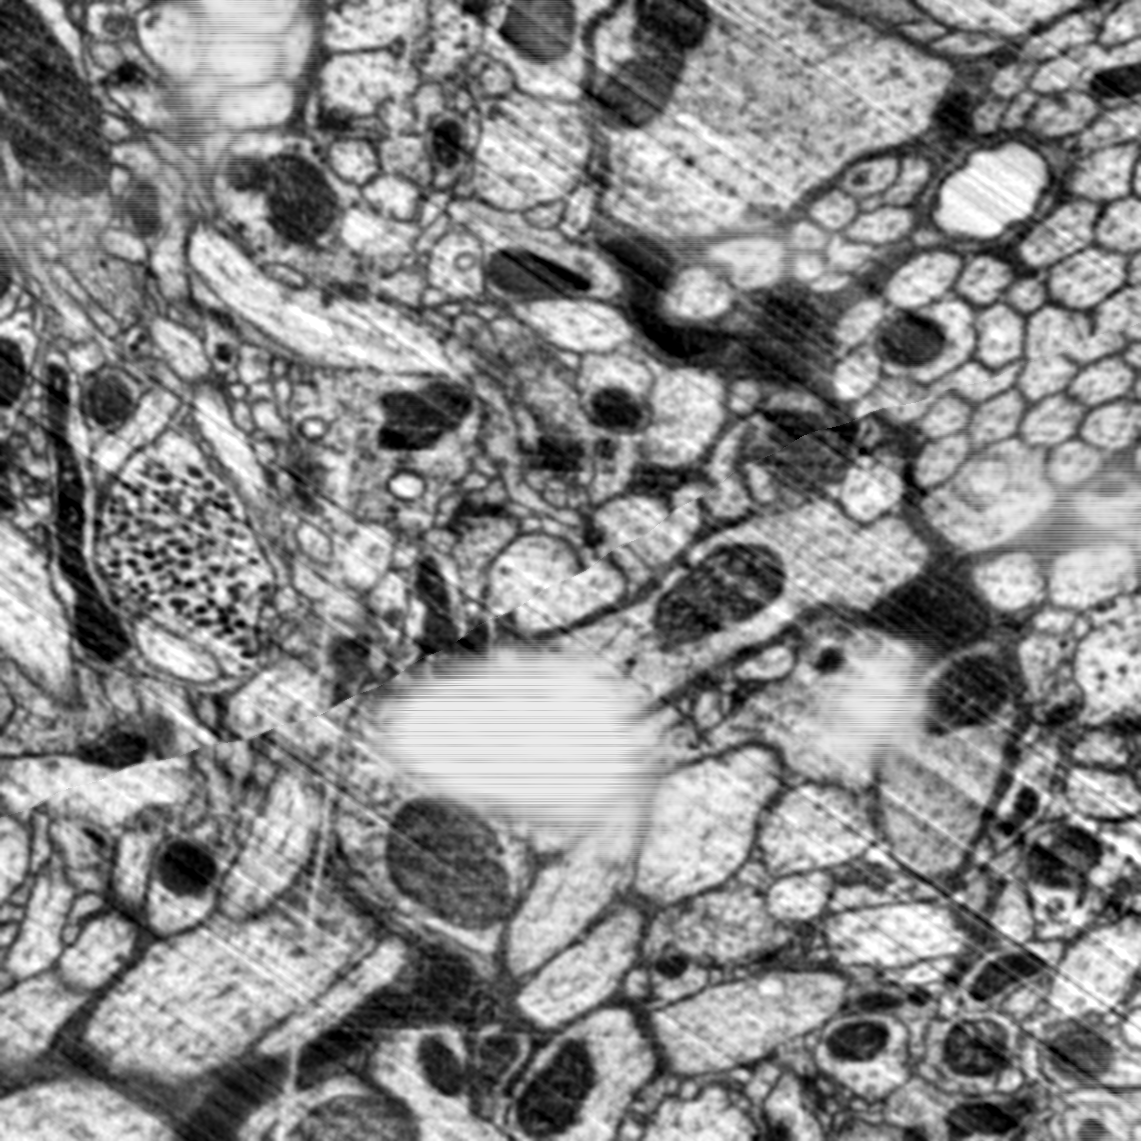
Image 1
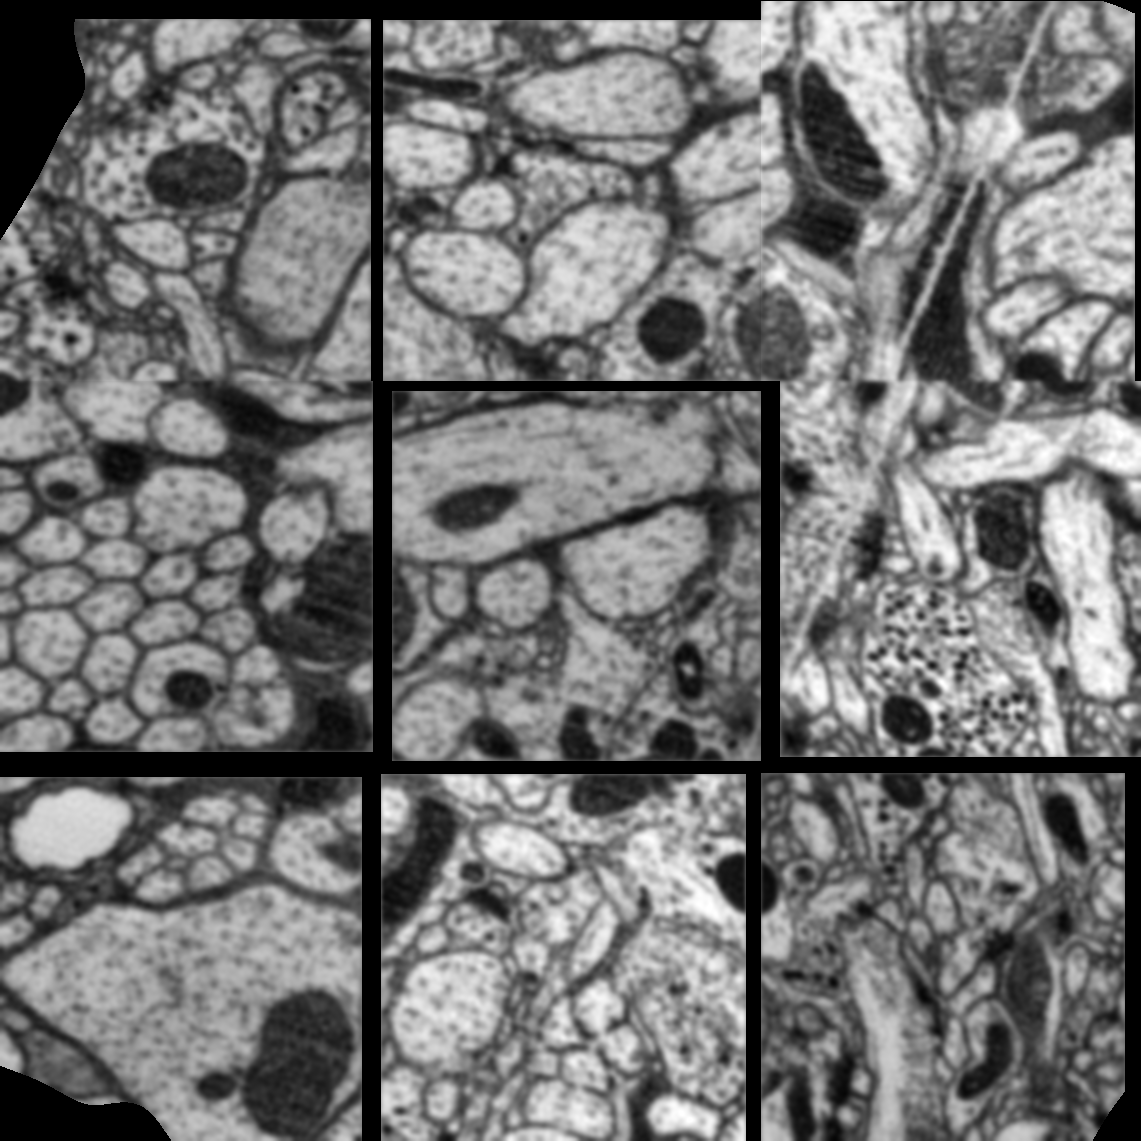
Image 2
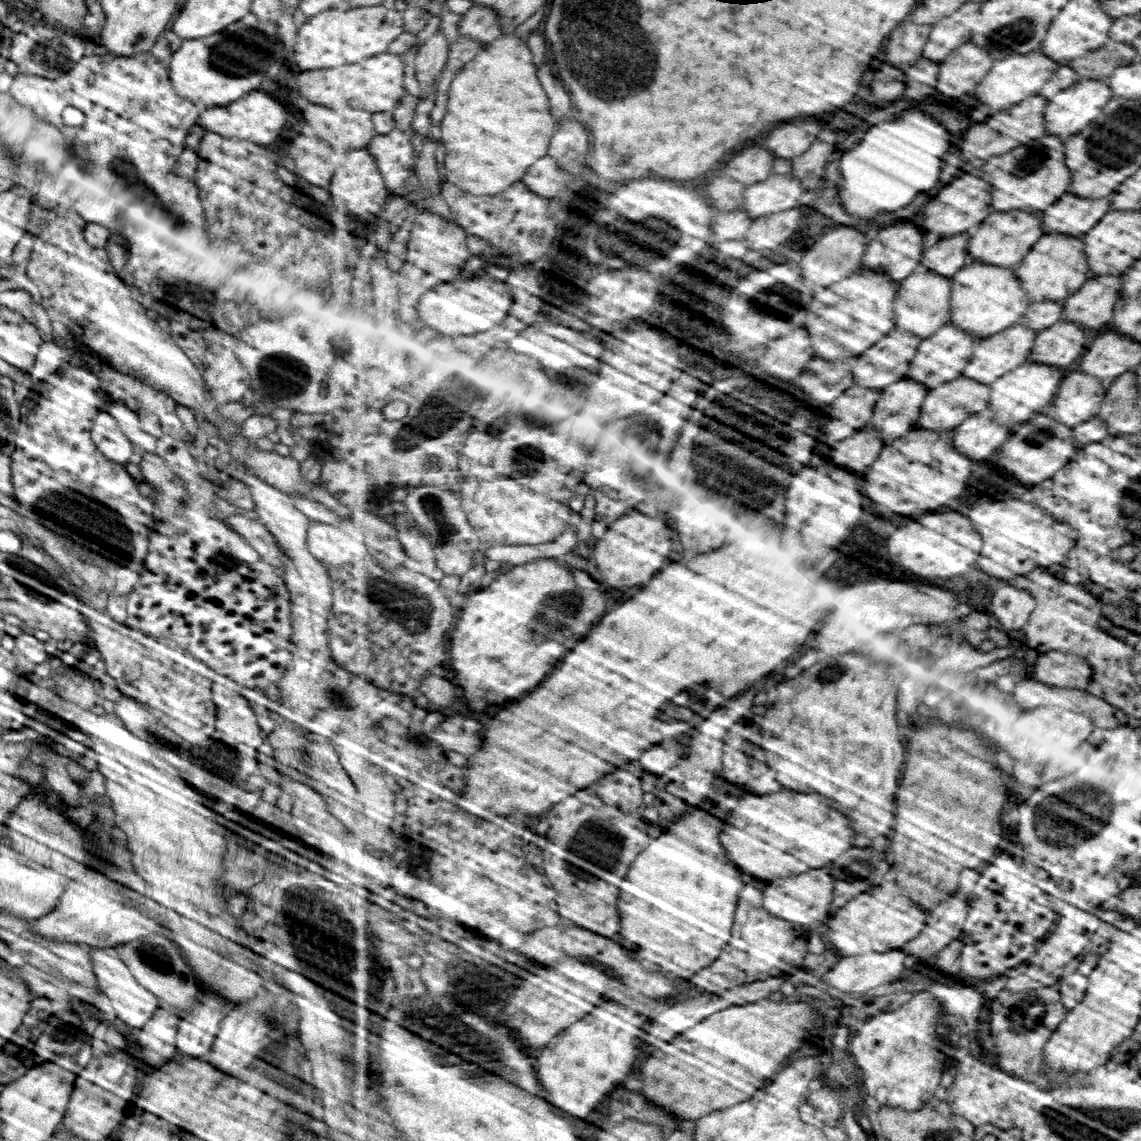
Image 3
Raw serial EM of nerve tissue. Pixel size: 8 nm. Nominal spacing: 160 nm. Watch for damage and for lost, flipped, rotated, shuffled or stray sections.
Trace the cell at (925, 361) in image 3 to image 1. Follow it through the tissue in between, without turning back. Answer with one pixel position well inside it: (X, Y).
(1050, 371)

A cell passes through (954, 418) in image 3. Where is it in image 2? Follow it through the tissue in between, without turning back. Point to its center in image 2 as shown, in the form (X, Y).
(116, 557)

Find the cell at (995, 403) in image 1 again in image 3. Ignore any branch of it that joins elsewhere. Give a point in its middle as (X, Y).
(909, 397)

